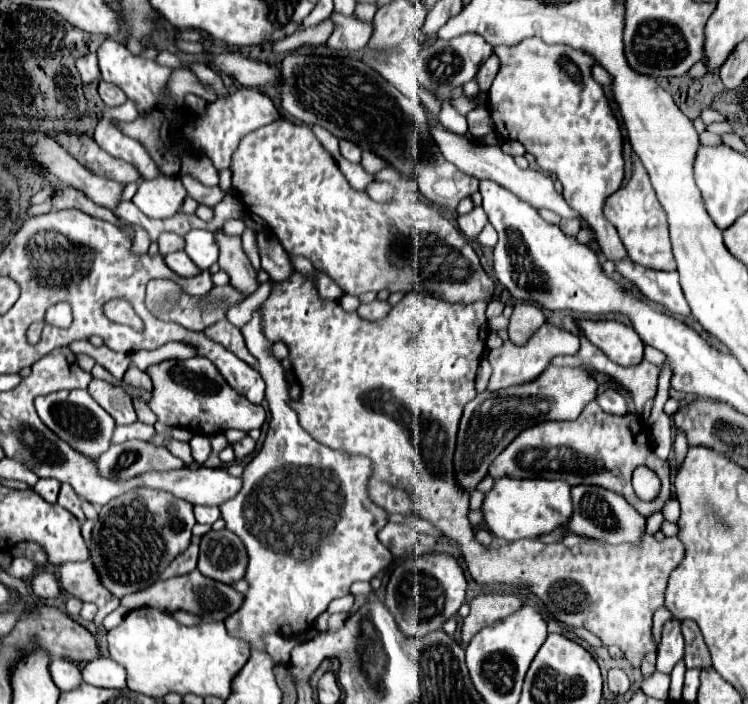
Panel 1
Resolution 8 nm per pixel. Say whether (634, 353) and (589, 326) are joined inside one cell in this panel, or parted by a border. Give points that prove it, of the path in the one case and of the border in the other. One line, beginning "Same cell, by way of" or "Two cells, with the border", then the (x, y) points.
Same cell, by way of (627, 339)

